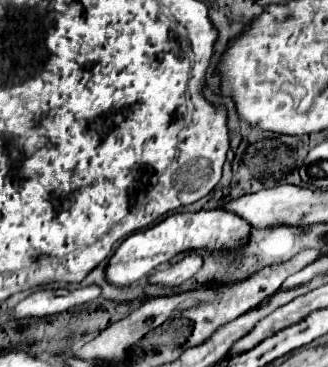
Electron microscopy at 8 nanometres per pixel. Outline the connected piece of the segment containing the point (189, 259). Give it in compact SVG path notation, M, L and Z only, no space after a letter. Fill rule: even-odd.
M187 254L183 256L179 262L175 264L167 264L161 266L159 270L155 270L149 278L147 284L157 284L157 286L179 286L185 280L189 280L203 264L203 258L199 254Z

